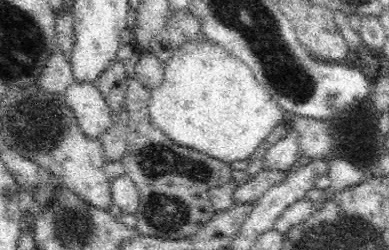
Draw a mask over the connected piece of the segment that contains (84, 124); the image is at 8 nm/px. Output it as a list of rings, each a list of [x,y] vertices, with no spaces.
[[[76,80],[63,92],[66,104],[78,119],[84,135],[99,138],[112,126],[107,100],[94,82]]]

